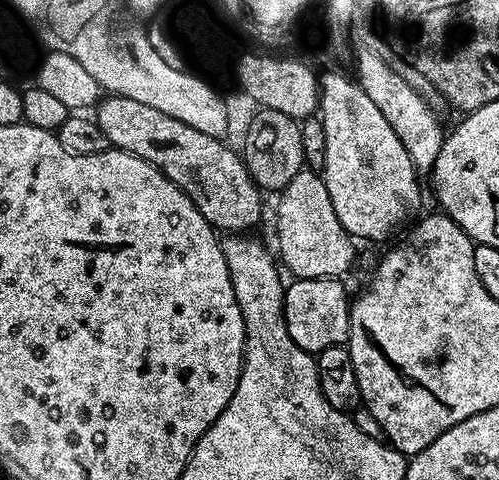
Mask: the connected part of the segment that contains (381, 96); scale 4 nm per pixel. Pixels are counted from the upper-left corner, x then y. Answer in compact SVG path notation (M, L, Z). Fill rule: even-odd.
M353 42L351 48L354 58L357 59L357 72L355 71L357 83L361 85L367 98L371 98L371 102L375 102L375 106L379 106L383 118L387 118L387 122L391 122L391 130L395 130L395 134L399 134L399 142L403 142L403 150L407 150L418 173L432 173L437 167L439 150L441 143L446 138L446 133L443 128L441 132L441 124L437 121L436 114L432 112L431 104L392 66L379 58L374 46L369 47L366 43Z

